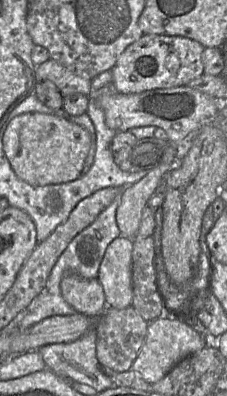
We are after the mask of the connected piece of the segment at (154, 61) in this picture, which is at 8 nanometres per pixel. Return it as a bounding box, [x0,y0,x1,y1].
[112,34,204,94]

